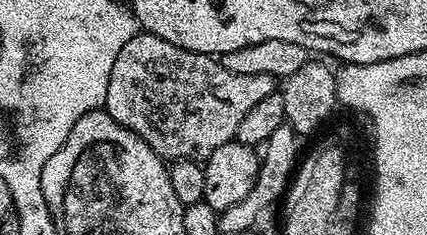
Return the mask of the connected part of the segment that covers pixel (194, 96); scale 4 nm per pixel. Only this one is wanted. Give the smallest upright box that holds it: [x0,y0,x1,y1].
[103,32,278,163]

